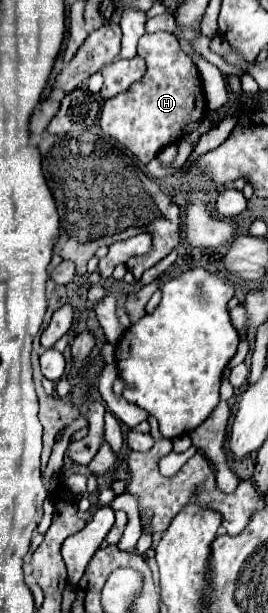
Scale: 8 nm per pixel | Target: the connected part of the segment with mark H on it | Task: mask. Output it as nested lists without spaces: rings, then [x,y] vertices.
[[[144,34],[138,42],[138,56],[146,62],[146,74],[126,92],[104,102],[100,128],[124,144],[142,164],[148,164],[162,148],[180,138],[180,130],[186,122],[200,120],[206,114],[206,100],[200,74],[174,34]]]

